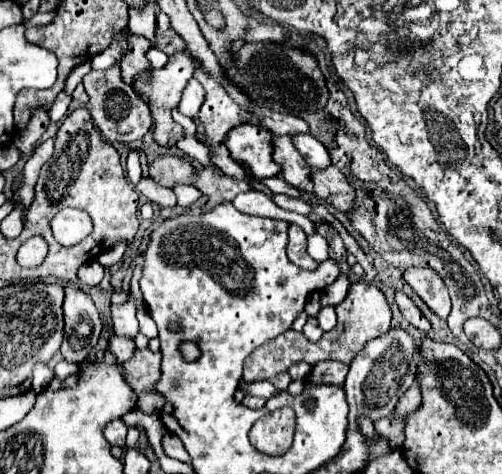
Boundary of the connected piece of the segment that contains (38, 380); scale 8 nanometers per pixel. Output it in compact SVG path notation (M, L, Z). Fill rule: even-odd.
M35 364L35 372L33 372L33 390L39 394L47 388L47 384L53 380L53 370L45 364Z

